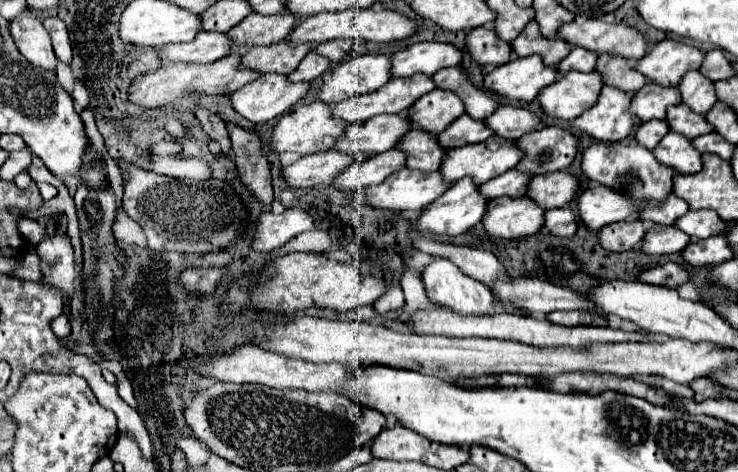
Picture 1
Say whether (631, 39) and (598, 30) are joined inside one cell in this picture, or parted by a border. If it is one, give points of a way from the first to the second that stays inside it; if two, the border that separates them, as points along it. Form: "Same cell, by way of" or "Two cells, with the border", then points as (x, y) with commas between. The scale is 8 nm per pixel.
Same cell, by way of (610, 27)

